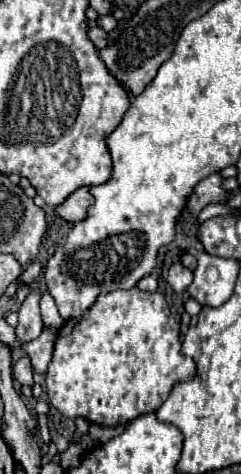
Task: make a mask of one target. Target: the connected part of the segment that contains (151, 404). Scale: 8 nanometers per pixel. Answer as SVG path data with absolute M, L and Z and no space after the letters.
M116 289L100 295L86 315L66 321L58 329L46 395L64 417L84 417L112 427L140 415L154 413L180 381L196 377L196 365L182 355L180 323L162 293Z

